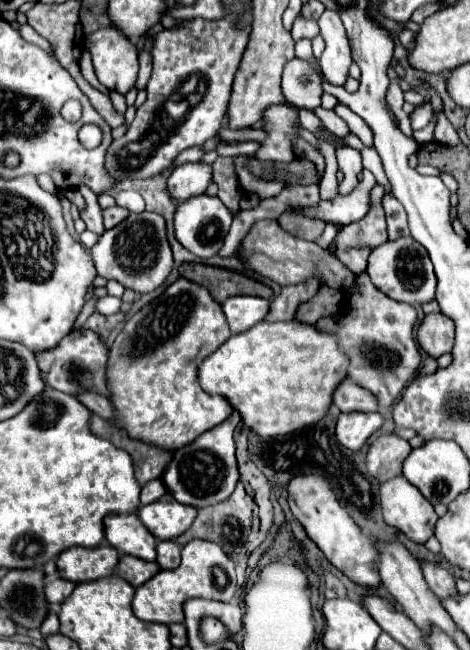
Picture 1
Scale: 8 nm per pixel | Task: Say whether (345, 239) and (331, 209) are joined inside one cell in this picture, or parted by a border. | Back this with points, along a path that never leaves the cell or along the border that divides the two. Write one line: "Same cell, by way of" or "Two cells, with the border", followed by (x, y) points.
Two cells, with the border (343, 227), (354, 222), (358, 222), (358, 220), (364, 219), (370, 209)

